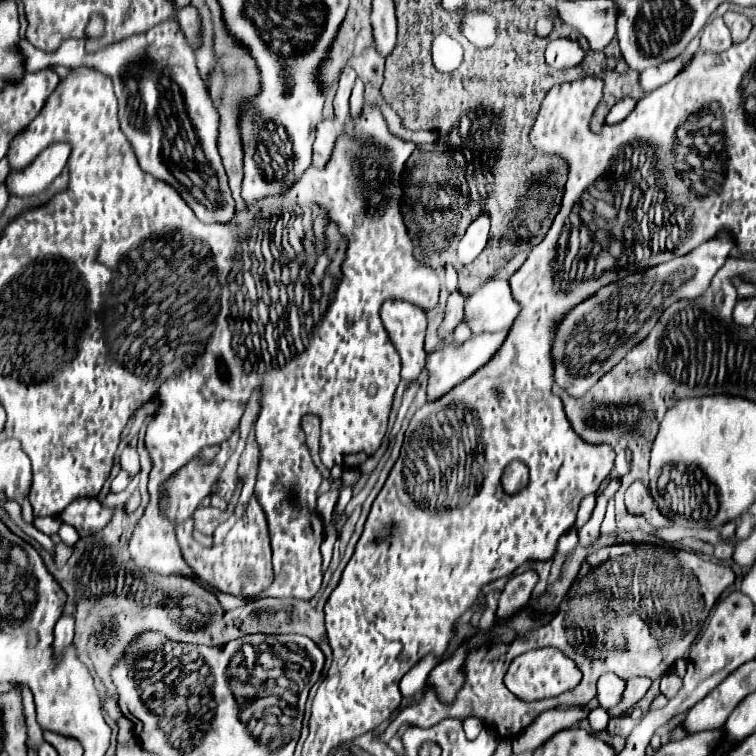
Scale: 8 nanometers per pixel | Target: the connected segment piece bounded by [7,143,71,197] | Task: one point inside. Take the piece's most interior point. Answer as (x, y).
(37, 176)

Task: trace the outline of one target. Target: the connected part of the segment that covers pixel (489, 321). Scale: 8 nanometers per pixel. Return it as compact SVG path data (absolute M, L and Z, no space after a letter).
M493 277L467 299L465 321L471 325L473 335L501 331L515 321L519 311L519 303L511 295L509 281Z

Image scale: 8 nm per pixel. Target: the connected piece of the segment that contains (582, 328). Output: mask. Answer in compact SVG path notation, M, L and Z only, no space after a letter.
M721 231L711 241L699 245L683 257L675 257L669 263L655 265L647 271L633 273L601 287L573 311L565 313L555 327L553 335L553 371L555 383L565 389L571 397L581 397L585 391L597 383L605 373L609 373L637 343L641 343L649 331L655 327L661 313L675 301L693 299L703 295L713 279L713 275L727 261L733 249L733 239L727 231Z

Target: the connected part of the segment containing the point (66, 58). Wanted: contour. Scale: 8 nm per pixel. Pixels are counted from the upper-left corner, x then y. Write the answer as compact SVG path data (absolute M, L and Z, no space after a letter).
M167 19L161 25L155 25L147 33L133 35L121 43L109 45L101 51L87 53L83 41L79 39L67 39L61 43L61 49L55 53L43 53L22 38L19 41L19 49L25 57L25 69L27 71L39 71L45 67L93 67L95 71L101 71L103 75L111 77L115 95L119 99L119 127L125 133L125 137L131 141L139 165L143 171L155 175L155 179L161 179L163 183L171 183L171 187L185 199L185 203L193 209L193 213L203 223L227 223L235 215L235 201L229 191L227 175L221 165L221 157L217 151L217 127L219 127L219 115L209 99L207 89L203 89L203 81L195 67L195 55L191 45L187 43L183 31L179 31L175 19Z

